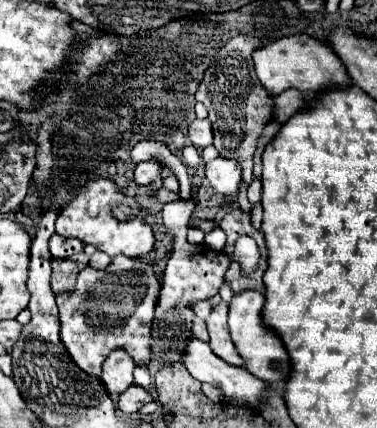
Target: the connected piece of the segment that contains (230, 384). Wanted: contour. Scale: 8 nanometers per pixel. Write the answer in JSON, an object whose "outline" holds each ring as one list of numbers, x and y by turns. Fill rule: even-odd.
{"outline":[[189,338,185,350,183,350,183,366,187,368,187,372,199,380,199,382,209,382,217,388,221,388,225,392,225,400,233,402,233,404,241,404,241,406,251,406,257,408,257,400,261,400,261,392,265,392,265,382,253,378,251,372,245,372,245,368,237,368,231,364,225,364,221,358,213,356,211,348,207,342,201,342,199,338]]}

